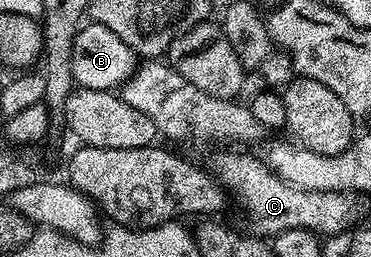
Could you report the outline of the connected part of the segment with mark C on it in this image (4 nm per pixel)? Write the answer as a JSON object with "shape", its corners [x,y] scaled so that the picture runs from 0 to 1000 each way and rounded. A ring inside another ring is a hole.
{"shape":[[[598,591],[577,623],[574,681],[598,704],[623,751],[642,759],[658,821],[685,868],[682,899],[736,926],[765,895],[841,887],[860,911],[922,911],[943,872],[954,809],[930,747],[844,747],[814,739],[755,696],[717,642],[714,619],[671,607],[663,591]]]}

